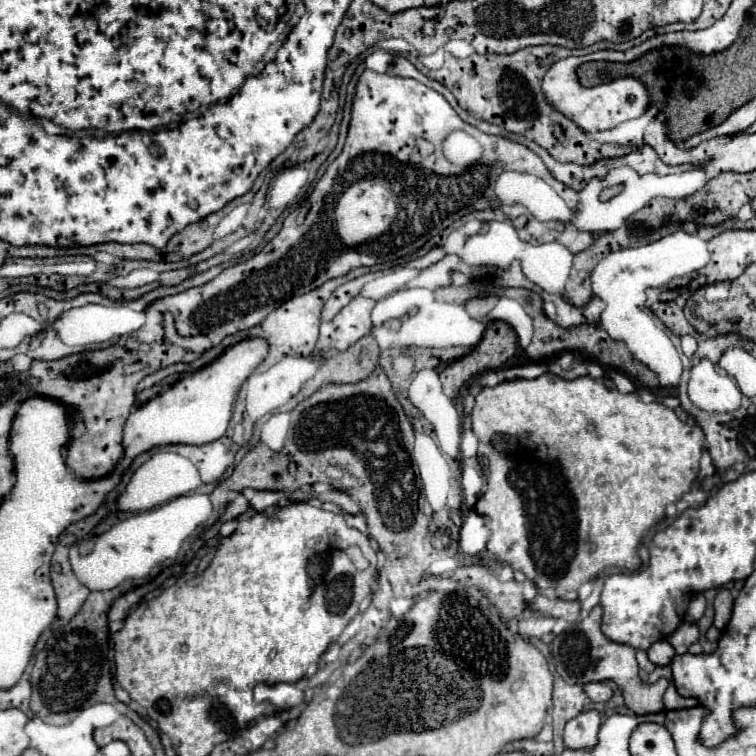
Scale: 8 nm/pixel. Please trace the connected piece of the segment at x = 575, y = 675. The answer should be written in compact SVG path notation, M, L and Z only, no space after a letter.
M601 605L593 607L593 611L577 623L577 629L565 631L557 635L551 643L551 655L557 665L557 673L567 683L591 683L591 681L615 681L625 697L625 705L637 715L649 715L663 711L663 693L669 687L669 681L659 679L654 684L643 683L637 675L635 649L629 645L613 643L601 633Z

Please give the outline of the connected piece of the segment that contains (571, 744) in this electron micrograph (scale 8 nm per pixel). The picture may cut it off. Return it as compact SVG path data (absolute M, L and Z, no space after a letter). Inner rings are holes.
M597 709L581 711L577 717L567 721L565 725L565 731L563 731L565 747L583 749L583 747L595 745L599 725L601 725L601 713Z

